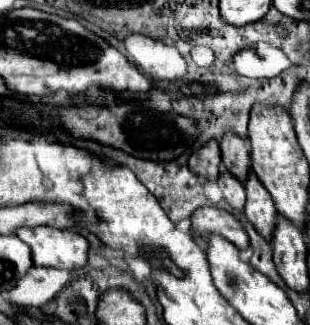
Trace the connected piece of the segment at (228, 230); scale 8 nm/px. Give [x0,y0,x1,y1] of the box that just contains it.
[192,206,250,250]

